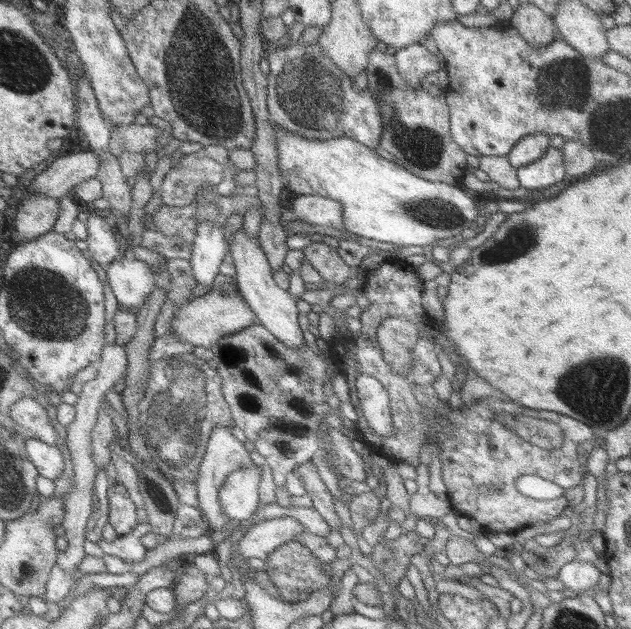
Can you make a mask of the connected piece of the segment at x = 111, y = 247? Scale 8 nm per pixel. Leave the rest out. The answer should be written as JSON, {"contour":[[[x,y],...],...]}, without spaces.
{"contour":[[[92,212],[87,217],[87,220],[84,220],[88,228],[88,238],[85,240],[87,251],[100,266],[108,267],[120,257],[119,243],[110,225],[102,217]]]}

